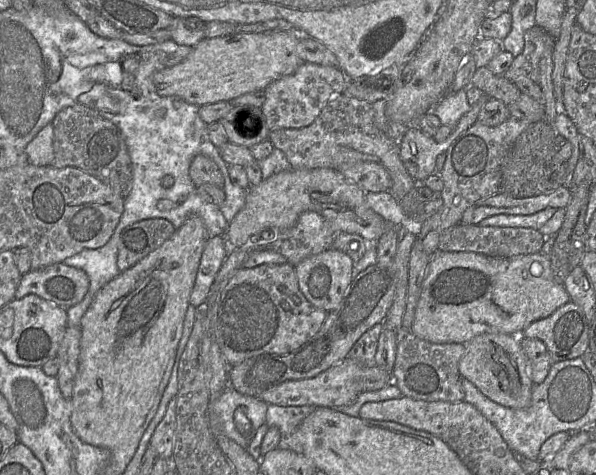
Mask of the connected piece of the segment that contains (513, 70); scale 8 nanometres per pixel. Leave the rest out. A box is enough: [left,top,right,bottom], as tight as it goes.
[503,26,555,82]

